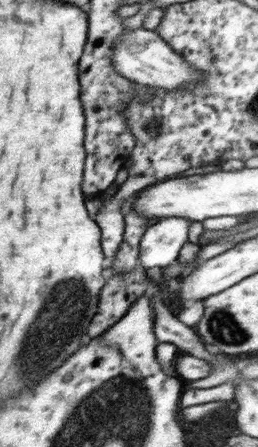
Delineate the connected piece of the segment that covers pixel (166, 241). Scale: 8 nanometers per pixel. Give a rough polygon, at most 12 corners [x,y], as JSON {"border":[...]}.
{"border":[[162,218],[144,230],[137,262],[151,271],[176,261],[188,218]]}

